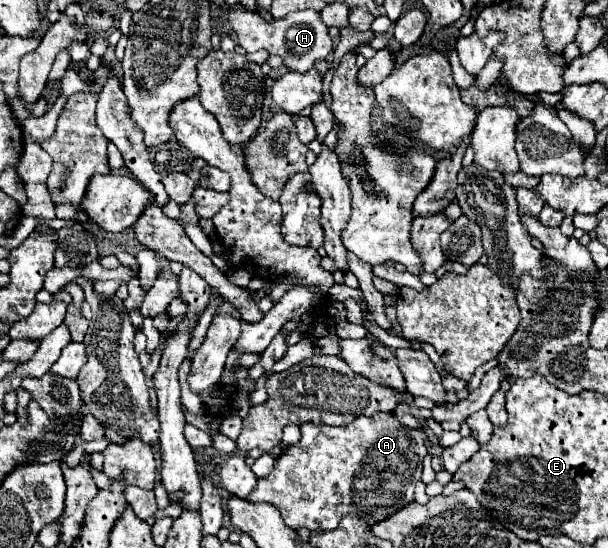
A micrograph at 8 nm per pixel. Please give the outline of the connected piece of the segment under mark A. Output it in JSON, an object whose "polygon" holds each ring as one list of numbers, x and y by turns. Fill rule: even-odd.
{"polygon":[[376,414,376,416,358,416,354,418,350,424,346,426,326,426,326,424,312,424,312,422,304,422,300,424,300,432,302,432,302,438,298,444,294,446,288,446,284,448,282,456,276,460,276,466,274,470,258,480,258,486,254,488,254,492,248,496,248,500,252,502,272,502,280,514,282,514,282,520,298,530,298,528,308,528,308,530,336,530,340,520,344,518,344,514,384,514,388,516,388,512,396,512,400,508,404,508,406,504,410,504,414,500,414,484,420,482,420,476,422,476,422,458,426,456,426,448,424,448,424,434,422,430,412,430,412,428,404,428,392,414]]}

